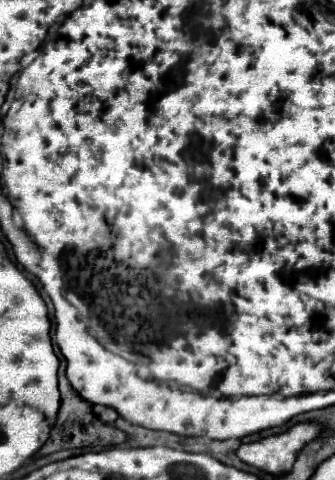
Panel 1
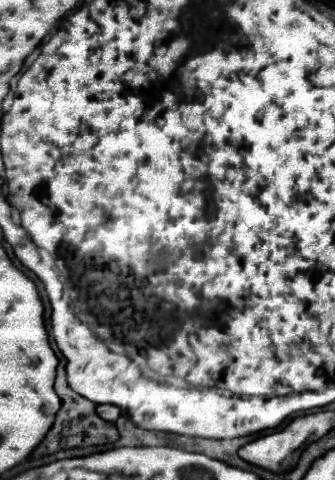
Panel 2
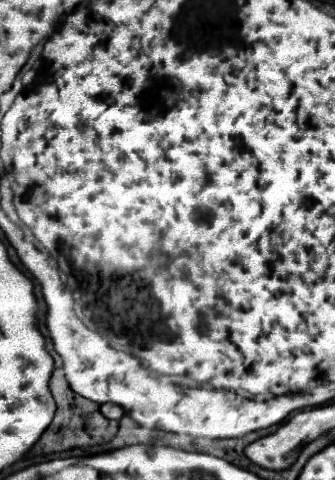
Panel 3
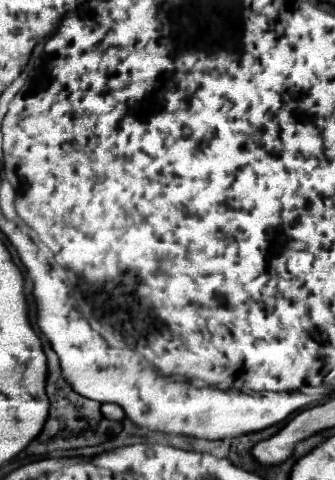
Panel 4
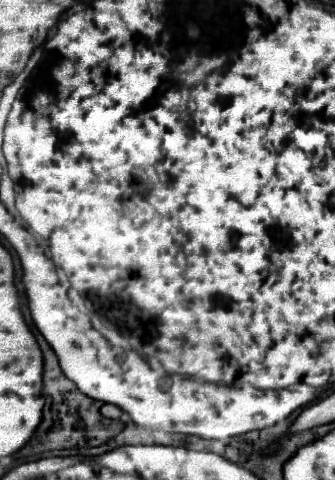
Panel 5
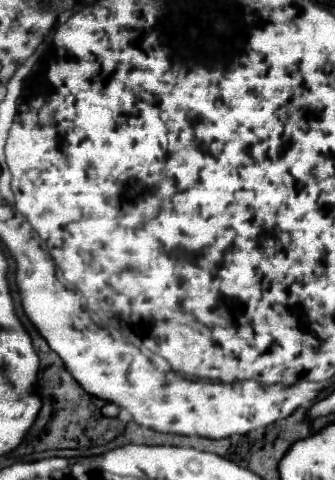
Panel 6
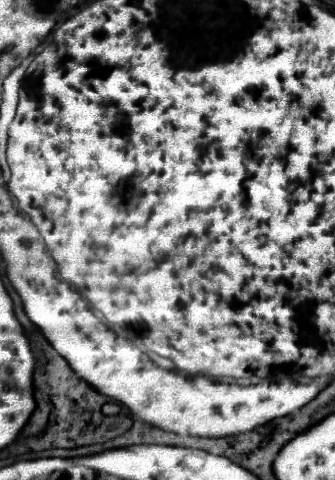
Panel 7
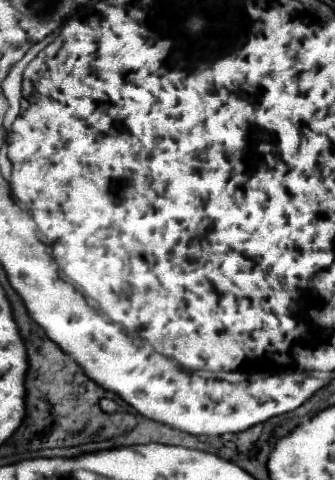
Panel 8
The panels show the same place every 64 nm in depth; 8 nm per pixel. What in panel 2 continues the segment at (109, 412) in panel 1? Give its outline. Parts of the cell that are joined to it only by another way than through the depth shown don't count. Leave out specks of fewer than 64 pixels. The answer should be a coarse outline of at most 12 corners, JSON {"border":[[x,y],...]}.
{"border":[[110,404],[96,406],[96,412],[106,422],[116,422],[120,410]]}

